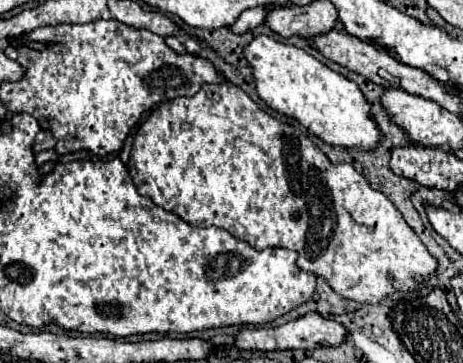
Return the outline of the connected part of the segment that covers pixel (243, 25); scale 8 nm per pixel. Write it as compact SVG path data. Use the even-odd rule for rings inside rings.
M254 7L254 9L248 9L246 13L242 13L238 17L238 21L230 27L234 33L244 33L248 29L254 29L256 25L264 23L266 21L266 13L270 11L272 7Z

